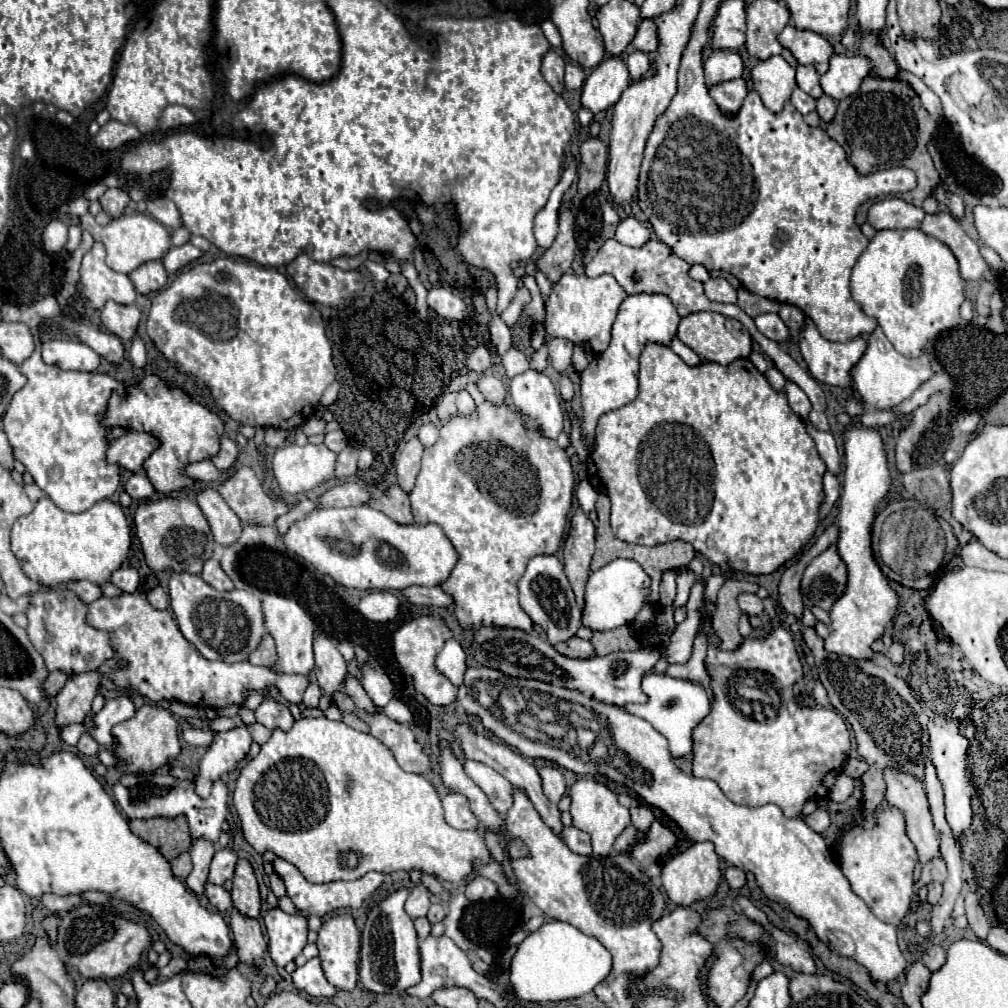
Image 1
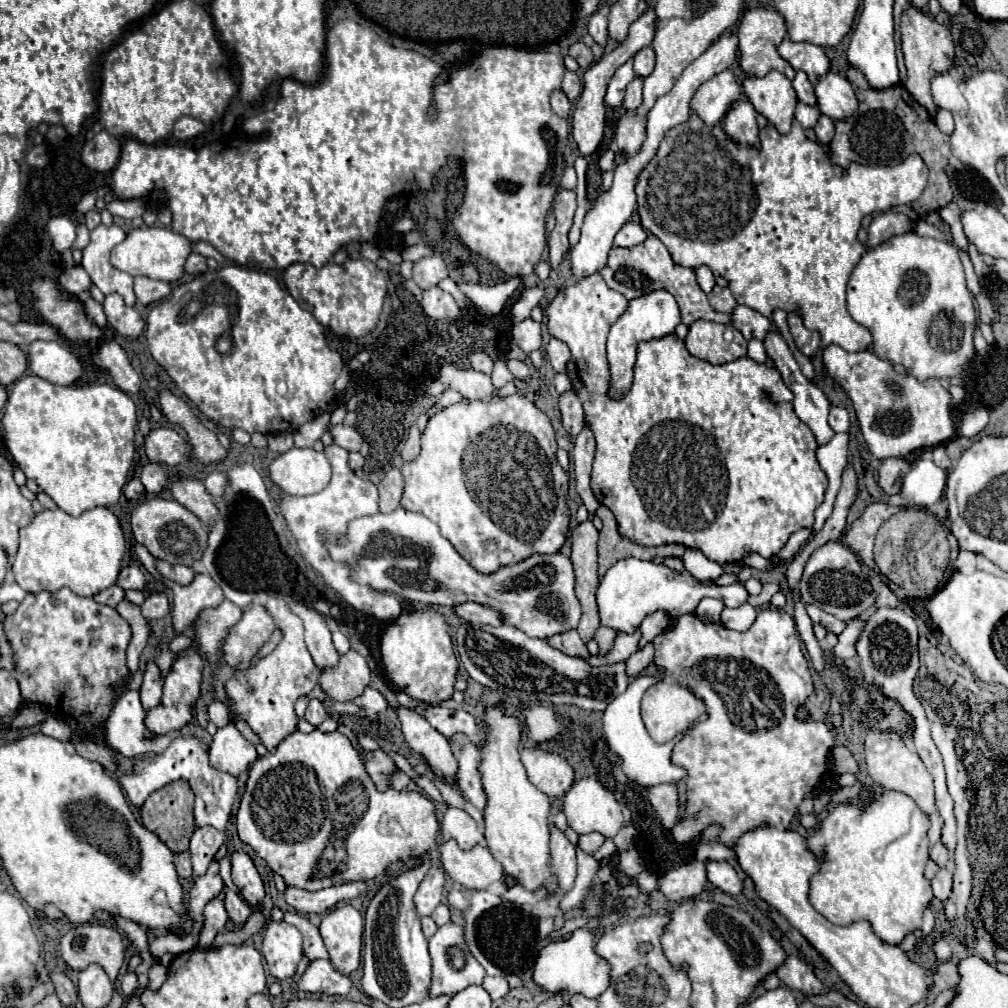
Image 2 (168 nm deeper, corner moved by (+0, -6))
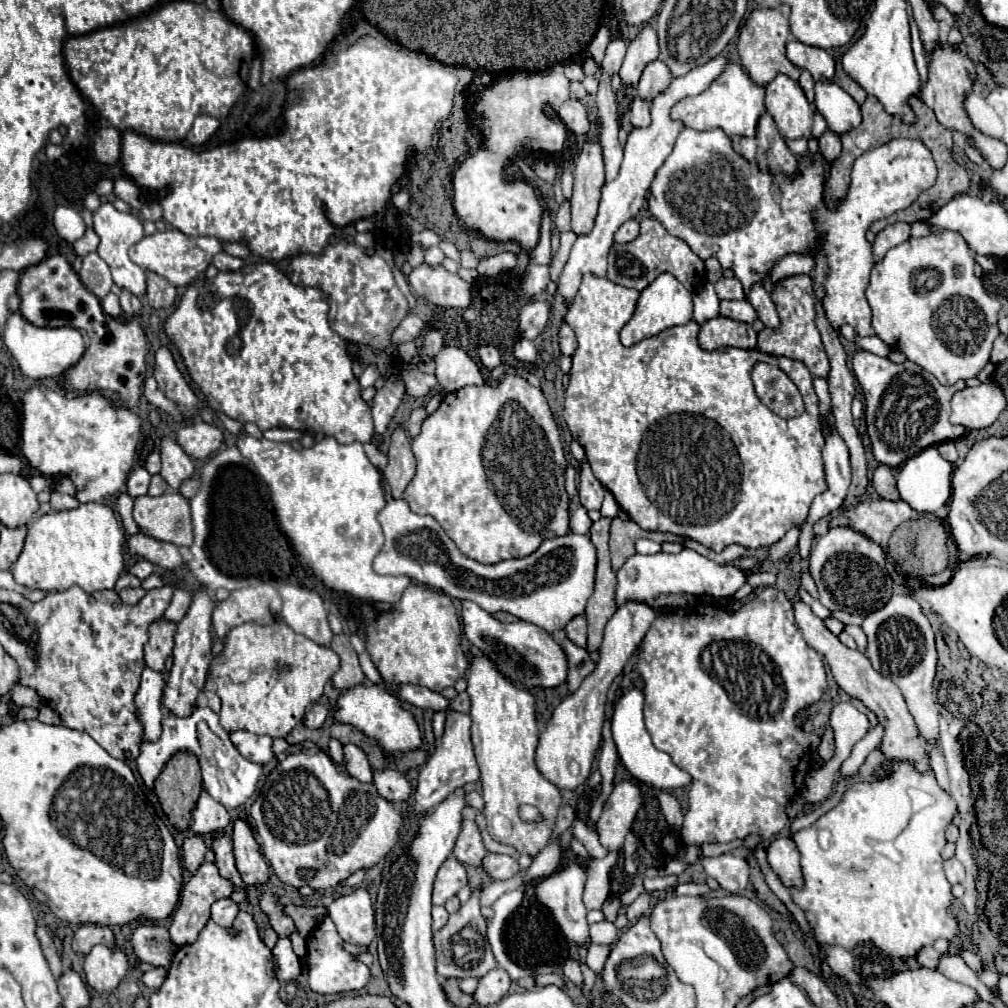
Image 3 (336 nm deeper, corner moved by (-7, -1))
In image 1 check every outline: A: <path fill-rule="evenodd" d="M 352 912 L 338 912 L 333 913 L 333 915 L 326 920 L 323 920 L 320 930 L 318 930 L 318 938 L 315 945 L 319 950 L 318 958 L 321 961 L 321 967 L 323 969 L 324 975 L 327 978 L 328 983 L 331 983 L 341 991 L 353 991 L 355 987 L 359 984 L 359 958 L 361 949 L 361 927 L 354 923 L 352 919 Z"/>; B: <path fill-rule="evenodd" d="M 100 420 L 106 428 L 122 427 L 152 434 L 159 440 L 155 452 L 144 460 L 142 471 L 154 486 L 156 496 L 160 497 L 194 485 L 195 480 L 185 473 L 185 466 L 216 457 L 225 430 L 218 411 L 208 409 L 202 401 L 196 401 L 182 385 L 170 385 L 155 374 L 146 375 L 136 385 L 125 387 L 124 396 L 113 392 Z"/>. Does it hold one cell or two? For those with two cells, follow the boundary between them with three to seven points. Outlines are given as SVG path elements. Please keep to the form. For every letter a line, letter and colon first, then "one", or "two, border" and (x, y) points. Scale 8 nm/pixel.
A: one
B: one

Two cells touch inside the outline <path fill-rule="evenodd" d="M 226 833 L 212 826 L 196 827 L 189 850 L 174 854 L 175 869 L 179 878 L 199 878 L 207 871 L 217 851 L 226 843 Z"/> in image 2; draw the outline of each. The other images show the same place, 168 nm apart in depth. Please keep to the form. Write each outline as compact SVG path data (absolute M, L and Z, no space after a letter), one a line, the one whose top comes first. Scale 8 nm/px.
M212 826L196 827L189 843L193 866L193 878L199 878L207 871L217 851L226 843L226 833Z
M189 850L174 854L174 863L179 878L193 880L193 866Z

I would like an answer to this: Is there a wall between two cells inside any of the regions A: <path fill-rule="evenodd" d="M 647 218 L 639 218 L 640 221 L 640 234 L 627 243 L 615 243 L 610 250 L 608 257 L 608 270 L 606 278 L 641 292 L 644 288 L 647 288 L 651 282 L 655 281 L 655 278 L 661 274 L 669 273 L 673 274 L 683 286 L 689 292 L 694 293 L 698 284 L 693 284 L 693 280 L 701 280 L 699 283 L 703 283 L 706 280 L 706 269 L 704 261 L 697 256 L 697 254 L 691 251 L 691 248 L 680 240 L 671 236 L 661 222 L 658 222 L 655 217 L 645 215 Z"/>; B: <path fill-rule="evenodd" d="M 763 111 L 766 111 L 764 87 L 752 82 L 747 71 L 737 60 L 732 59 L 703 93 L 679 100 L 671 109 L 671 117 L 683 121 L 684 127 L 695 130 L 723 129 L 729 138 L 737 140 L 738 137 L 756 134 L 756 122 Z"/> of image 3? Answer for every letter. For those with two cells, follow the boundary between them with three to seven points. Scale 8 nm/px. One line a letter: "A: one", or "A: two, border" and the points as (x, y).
A: one
B: one

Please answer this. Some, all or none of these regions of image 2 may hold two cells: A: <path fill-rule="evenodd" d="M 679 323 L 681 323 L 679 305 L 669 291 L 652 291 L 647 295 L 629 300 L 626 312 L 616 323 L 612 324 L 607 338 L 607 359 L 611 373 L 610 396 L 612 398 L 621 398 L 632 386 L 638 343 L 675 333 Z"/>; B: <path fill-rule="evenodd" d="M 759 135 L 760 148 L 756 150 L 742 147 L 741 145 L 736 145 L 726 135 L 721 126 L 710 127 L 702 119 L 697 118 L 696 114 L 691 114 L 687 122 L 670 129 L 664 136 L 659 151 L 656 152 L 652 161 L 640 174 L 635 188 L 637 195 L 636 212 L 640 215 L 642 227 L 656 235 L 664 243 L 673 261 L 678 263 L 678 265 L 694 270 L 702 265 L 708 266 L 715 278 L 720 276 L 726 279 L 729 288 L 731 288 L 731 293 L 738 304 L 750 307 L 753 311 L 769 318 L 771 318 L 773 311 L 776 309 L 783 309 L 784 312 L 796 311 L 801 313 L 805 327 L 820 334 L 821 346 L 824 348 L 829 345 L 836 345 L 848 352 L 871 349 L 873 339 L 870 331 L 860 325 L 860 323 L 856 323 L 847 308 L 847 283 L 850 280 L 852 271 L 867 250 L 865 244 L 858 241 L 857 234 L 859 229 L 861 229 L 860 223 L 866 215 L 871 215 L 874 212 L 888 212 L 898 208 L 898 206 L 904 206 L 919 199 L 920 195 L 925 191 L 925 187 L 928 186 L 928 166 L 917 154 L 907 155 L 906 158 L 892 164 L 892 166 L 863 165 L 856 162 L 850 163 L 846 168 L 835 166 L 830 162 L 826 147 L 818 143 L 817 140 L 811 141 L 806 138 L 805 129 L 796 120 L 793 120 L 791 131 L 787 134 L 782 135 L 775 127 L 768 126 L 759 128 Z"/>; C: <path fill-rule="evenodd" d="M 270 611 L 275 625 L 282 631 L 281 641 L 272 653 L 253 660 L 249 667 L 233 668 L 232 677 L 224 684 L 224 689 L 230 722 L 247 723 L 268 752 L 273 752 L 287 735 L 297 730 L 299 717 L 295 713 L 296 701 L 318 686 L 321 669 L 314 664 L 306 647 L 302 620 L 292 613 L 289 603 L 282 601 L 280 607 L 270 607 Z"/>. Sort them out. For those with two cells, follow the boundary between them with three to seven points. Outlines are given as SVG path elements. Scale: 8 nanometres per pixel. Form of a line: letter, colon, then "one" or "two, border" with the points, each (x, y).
A: one
B: one
C: one

